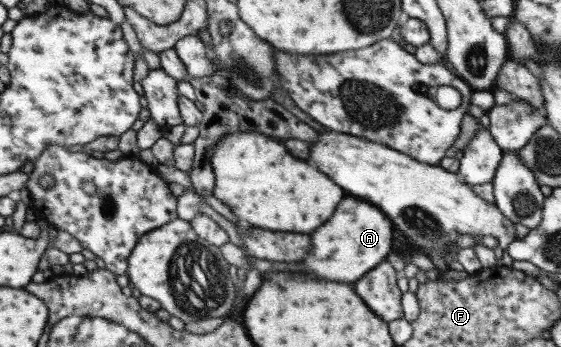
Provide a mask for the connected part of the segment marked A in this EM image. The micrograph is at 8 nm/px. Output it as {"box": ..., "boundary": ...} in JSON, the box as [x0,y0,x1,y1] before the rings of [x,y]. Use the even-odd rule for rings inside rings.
{"box":[305,196,394,282],"boundary":[[[345,196],[339,202],[335,214],[319,226],[313,234],[313,248],[305,258],[305,274],[313,278],[325,278],[333,282],[355,282],[380,262],[387,260],[393,248],[394,224],[375,205],[363,199]]]}

